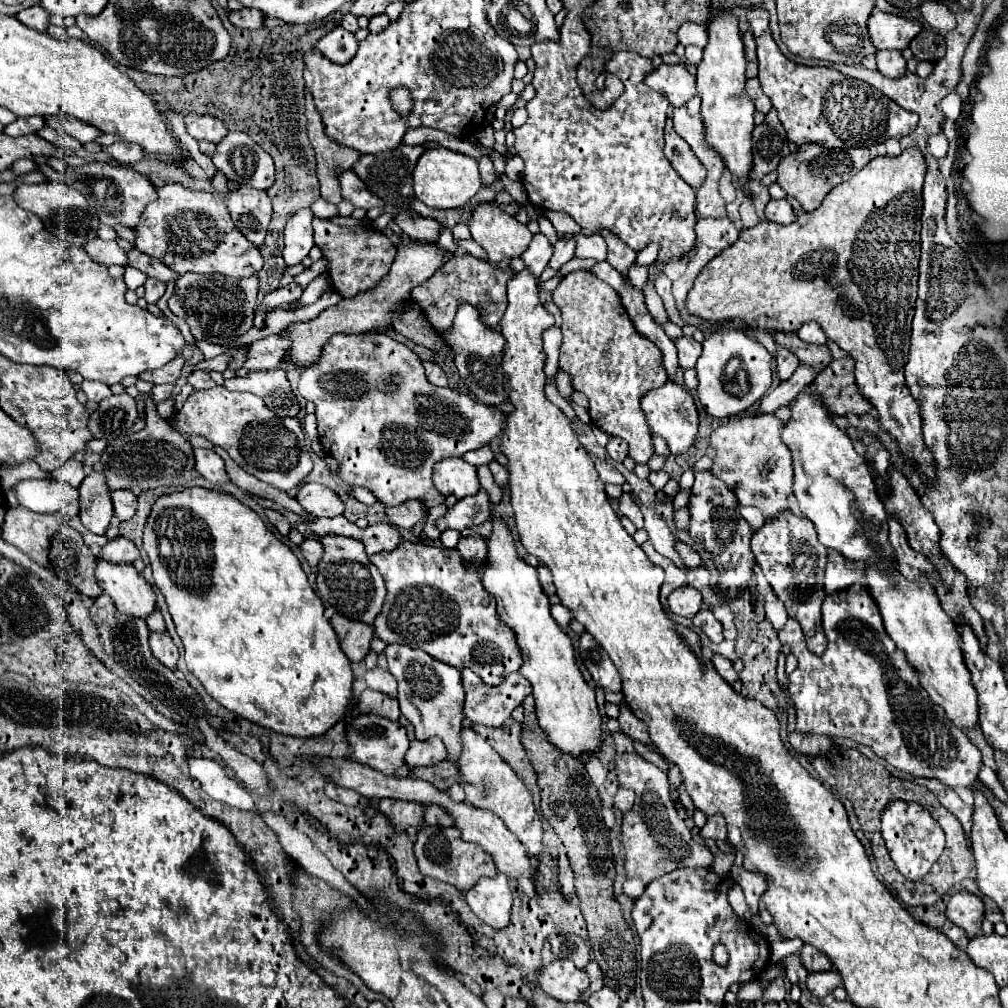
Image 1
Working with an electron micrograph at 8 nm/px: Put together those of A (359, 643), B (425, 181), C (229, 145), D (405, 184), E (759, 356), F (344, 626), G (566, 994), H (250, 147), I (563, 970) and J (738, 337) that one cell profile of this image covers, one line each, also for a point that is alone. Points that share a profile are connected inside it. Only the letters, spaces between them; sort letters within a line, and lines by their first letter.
A F
B
C H
D
E J
G I

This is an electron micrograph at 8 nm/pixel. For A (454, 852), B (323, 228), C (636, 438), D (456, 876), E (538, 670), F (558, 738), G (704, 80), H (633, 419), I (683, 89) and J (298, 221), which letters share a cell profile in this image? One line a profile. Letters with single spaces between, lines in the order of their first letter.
A D
B
C H
E F
G
I
J

